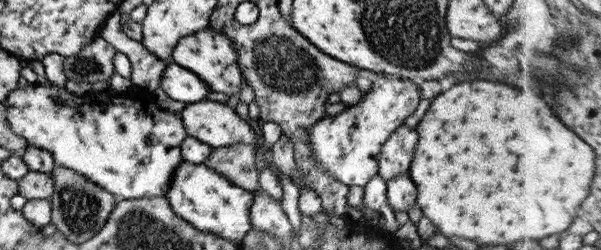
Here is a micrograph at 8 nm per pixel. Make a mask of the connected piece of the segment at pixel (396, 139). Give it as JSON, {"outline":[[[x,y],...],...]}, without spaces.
{"outline":[[[403,124],[397,127],[396,131],[382,144],[378,154],[377,175],[383,181],[389,181],[391,177],[405,174],[409,170],[413,145],[417,141],[414,128],[407,128]]]}

